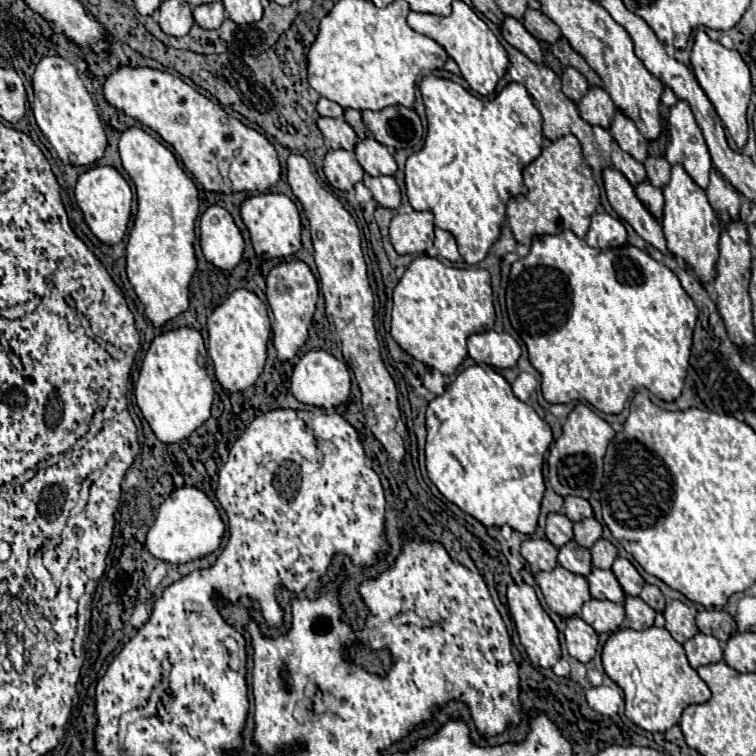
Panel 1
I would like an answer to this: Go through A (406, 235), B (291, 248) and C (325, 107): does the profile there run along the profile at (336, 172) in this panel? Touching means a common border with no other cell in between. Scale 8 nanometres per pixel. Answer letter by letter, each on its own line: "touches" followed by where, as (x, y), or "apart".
A: apart
B: apart
C: apart

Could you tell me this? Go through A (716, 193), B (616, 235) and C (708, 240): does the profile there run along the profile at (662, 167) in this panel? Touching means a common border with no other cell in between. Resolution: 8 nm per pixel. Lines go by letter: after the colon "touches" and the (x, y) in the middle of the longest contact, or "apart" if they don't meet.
A: apart
B: apart
C: touches (669, 176)

